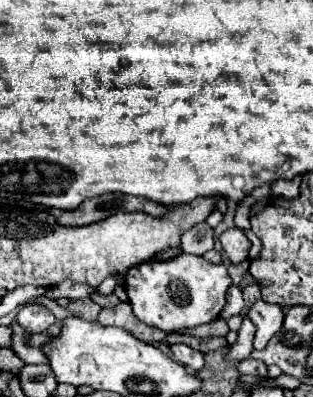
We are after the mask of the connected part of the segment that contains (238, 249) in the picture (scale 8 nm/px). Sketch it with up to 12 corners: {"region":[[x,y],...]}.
{"region":[[240,228],[220,234],[226,256],[240,264],[248,258],[250,240]]}

